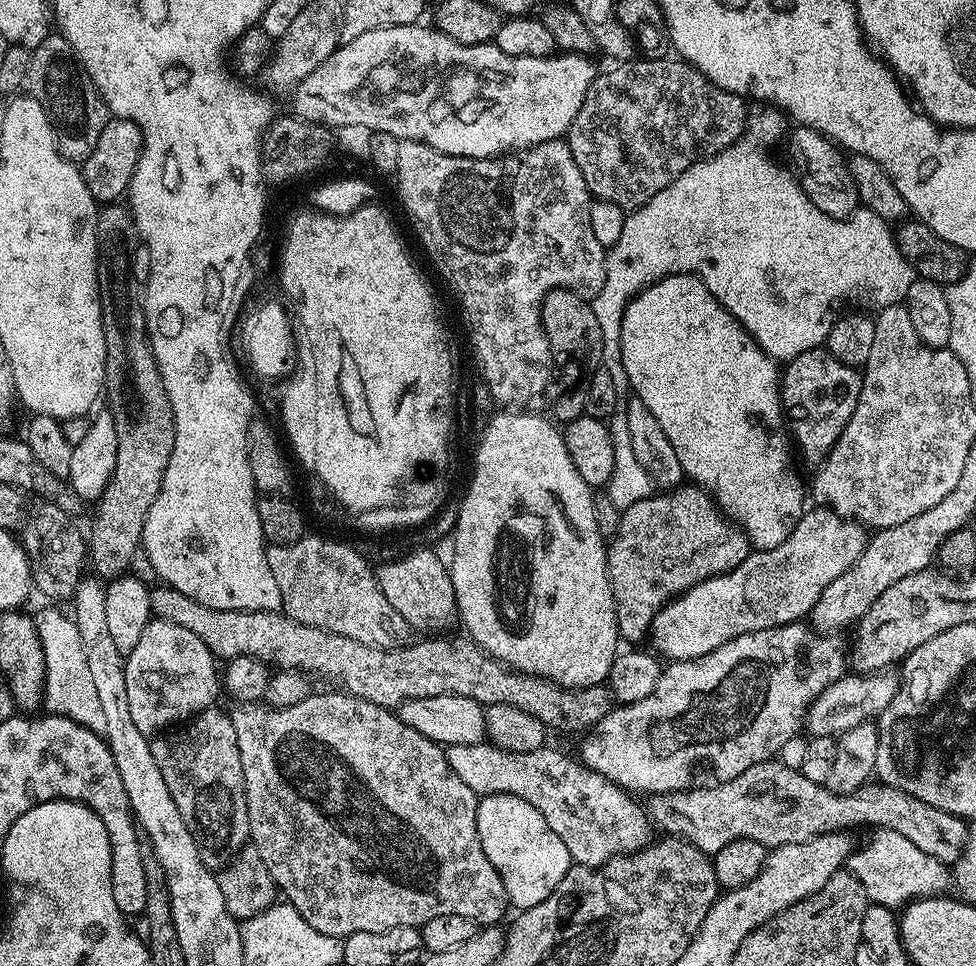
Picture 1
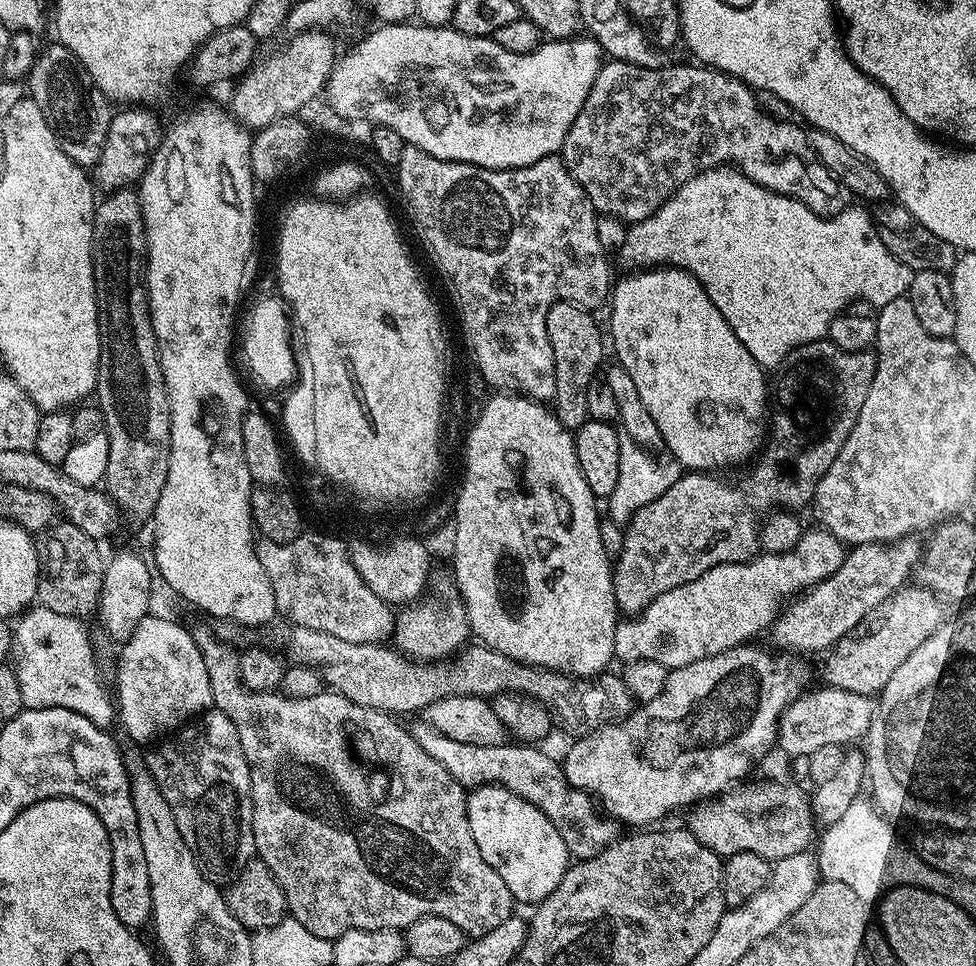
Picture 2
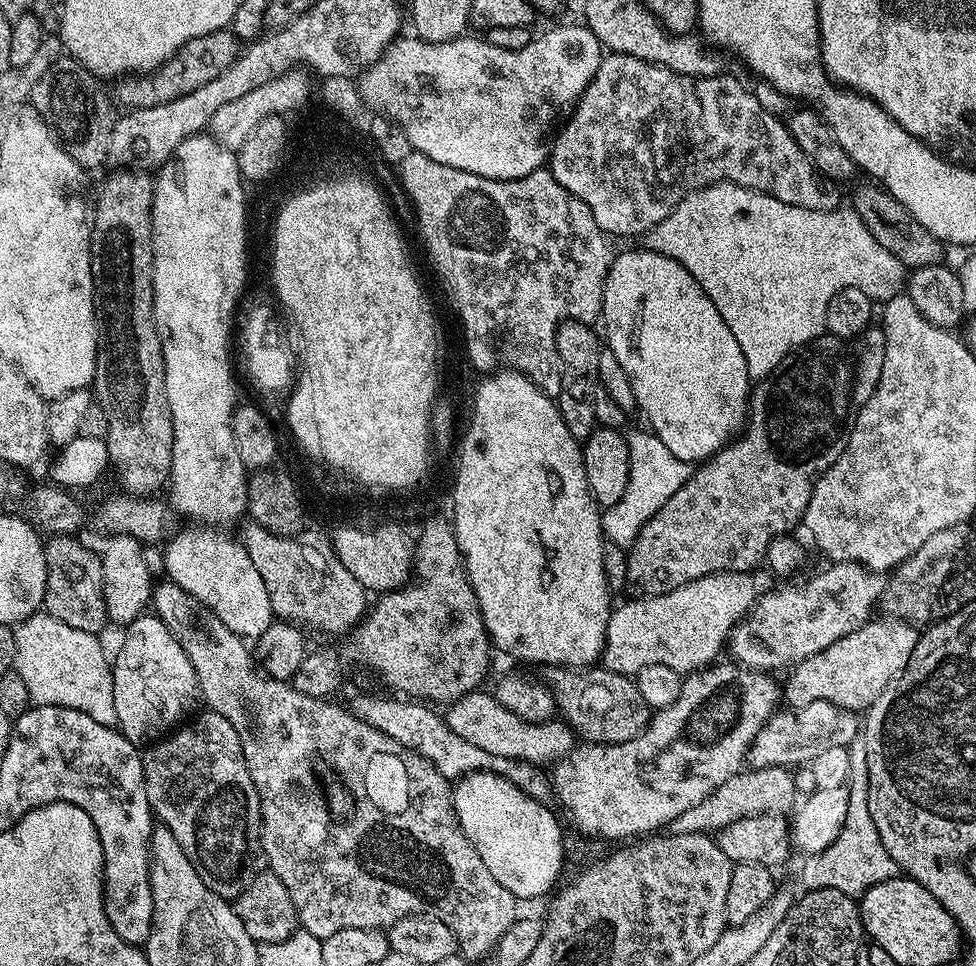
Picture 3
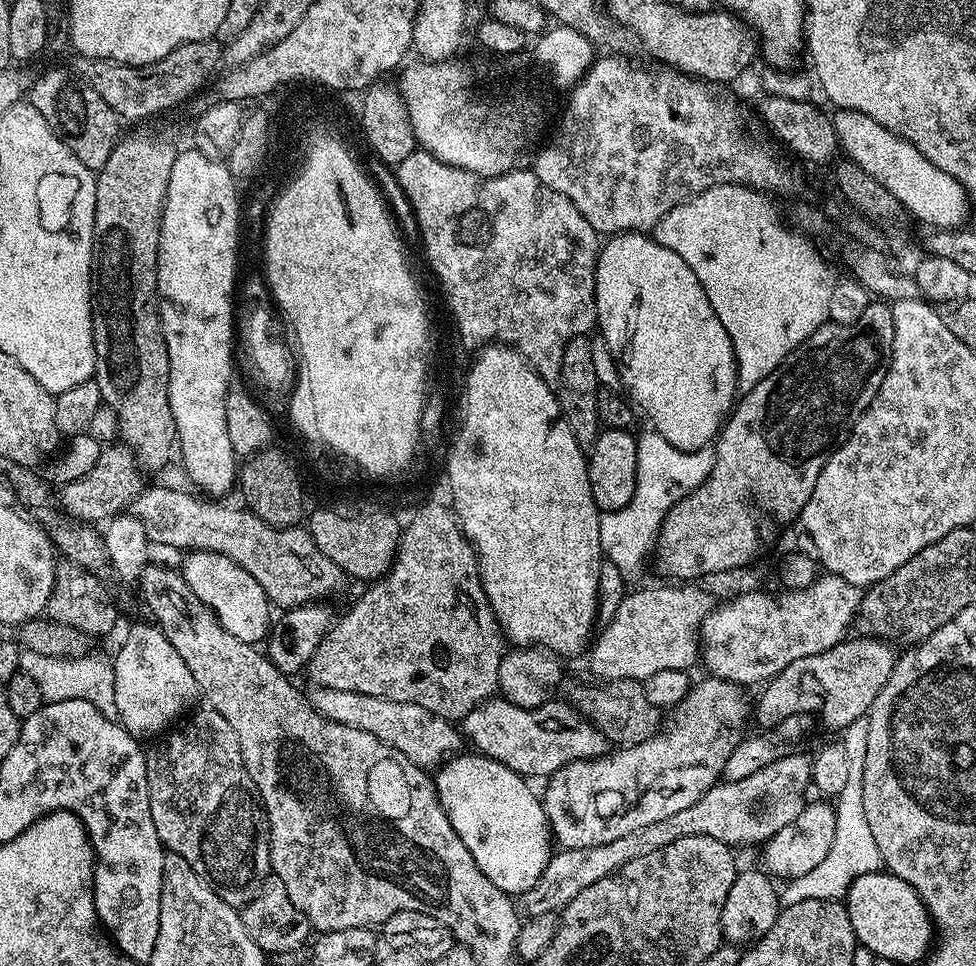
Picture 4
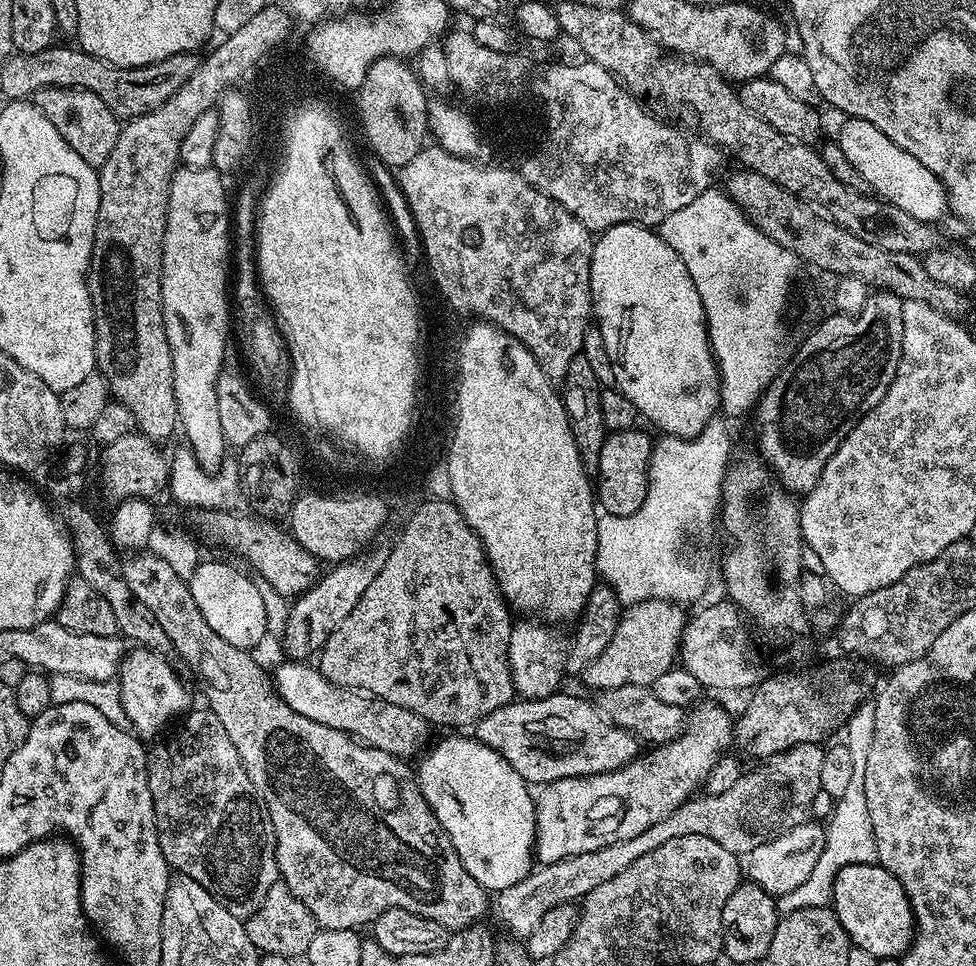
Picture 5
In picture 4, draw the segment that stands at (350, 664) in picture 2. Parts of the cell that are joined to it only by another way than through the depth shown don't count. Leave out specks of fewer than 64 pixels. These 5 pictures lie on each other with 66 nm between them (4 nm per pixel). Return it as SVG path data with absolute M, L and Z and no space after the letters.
M610 680L606 686L600 682L591 682L585 688L580 688L570 697L571 703L586 717L597 730L604 735L605 741L616 746L641 744L646 742L662 723L662 710L646 698L643 683L638 680Z

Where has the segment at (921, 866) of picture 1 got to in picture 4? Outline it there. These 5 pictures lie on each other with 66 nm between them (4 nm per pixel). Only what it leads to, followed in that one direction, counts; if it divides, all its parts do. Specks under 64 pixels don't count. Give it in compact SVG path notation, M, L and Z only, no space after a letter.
M867 719L850 722L850 726L843 729L842 742L846 746L850 771L846 786L842 789L842 794L834 804L836 809L836 825L834 826L834 842L830 842L830 854L826 854L826 858L822 858L822 862L818 862L818 866L814 866L814 870L810 870L810 874L802 874L798 878L787 881L783 885L785 888L781 887L779 889L781 905L787 906L789 904L797 904L798 902L806 902L810 898L843 901L847 897L849 886L859 876L881 871L882 861L880 859L880 851L878 850L878 842L874 842L874 834L870 834L870 826L866 823L866 809L862 807L862 770L866 766L867 733Z

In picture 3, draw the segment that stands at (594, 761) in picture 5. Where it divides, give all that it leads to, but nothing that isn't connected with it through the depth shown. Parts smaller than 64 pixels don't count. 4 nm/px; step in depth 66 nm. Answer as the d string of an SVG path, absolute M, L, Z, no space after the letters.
M484 690L471 692L468 696L455 700L447 709L446 719L454 734L459 734L466 738L466 742L500 758L526 760L531 764L548 766L561 760L574 746L573 730L563 719L553 718L537 724L525 722L518 718L518 714L510 714L506 706L496 701L495 695L488 693L487 696Z

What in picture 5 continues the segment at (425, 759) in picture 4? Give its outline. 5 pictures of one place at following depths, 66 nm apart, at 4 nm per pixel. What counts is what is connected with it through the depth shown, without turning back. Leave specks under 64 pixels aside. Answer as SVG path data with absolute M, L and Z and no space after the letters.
M283 663L277 666L276 676L274 672L276 693L286 702L286 706L290 706L290 710L302 714L302 718L310 718L310 722L322 722L322 726L330 726L334 730L342 730L363 744L386 750L401 758L415 757L429 743L430 725L414 714L414 710L406 710L406 706L394 706L394 702L386 702L381 696L374 696L370 692L338 686L326 679L319 667L312 665L311 668L311 663Z

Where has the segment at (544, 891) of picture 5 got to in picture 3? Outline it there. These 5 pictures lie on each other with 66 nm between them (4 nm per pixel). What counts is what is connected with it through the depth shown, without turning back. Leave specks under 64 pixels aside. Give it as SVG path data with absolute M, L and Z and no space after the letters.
M786 768L741 770L736 775L726 778L726 782L722 782L722 786L718 786L718 790L714 790L714 794L702 798L702 802L698 802L698 806L690 806L690 810L686 810L686 814L678 814L678 818L670 826L671 831L678 834L690 834L691 832L716 834L720 829L747 816L791 813L797 803L796 780L791 776L792 774Z

